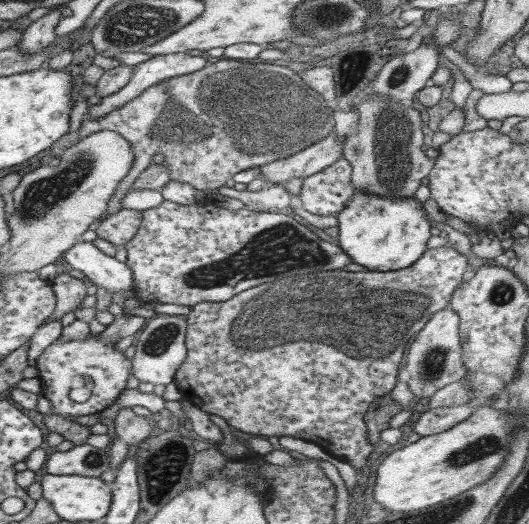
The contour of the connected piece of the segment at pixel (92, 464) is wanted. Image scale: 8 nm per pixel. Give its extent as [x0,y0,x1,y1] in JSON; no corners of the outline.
[41,443,110,478]

